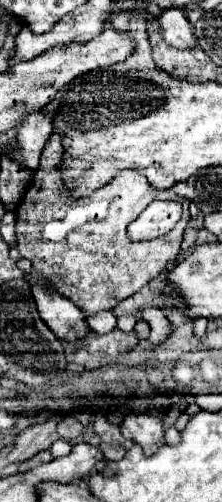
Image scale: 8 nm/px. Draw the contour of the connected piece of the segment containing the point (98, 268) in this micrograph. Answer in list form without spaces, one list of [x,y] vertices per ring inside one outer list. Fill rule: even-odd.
[[[58,132],[46,142],[40,168],[32,176],[22,204],[16,208],[18,252],[28,258],[36,272],[42,272],[52,286],[70,298],[82,312],[94,314],[104,308],[114,308],[120,300],[132,296],[152,278],[156,278],[180,252],[184,230],[190,222],[190,200],[178,196],[172,188],[156,190],[138,170],[120,170],[106,186],[92,196],[74,198],[70,188],[60,180],[58,160],[64,158],[64,146]],[[150,200],[178,200],[184,206],[184,218],[174,226],[172,240],[132,242],[126,226],[140,216]],[[62,262],[62,264],[60,264]],[[62,268],[68,274],[62,274]]]

